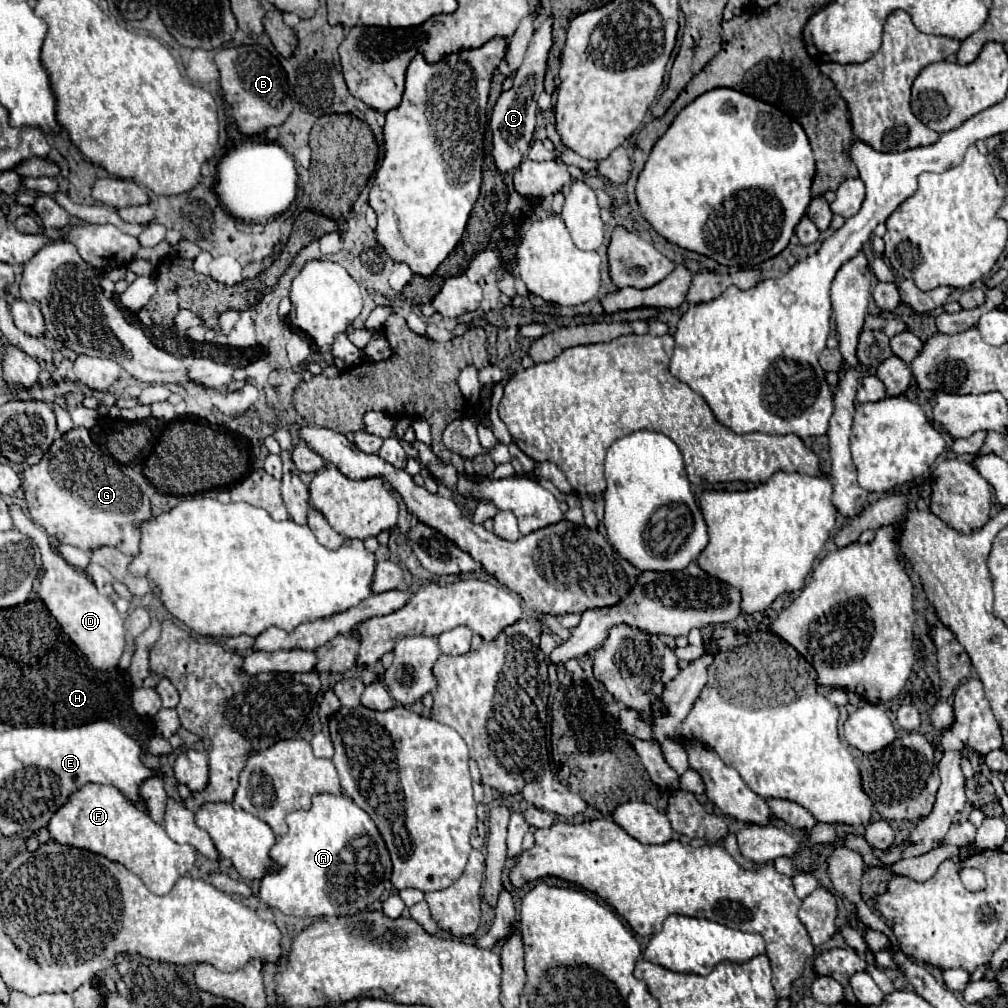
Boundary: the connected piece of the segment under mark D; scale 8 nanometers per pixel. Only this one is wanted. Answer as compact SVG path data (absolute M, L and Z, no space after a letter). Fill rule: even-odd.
M11 503L9 510L14 528L31 537L39 547L45 573L43 573L37 593L47 605L47 609L51 611L51 615L59 621L65 635L69 635L69 639L83 651L83 655L89 659L89 663L95 669L107 671L107 669L117 667L123 655L123 647L125 647L125 623L119 611L115 609L113 601L105 595L99 595L99 591L95 589L93 581L87 575L67 565L67 561L49 545L45 529L35 525L28 513L23 511L17 503Z

